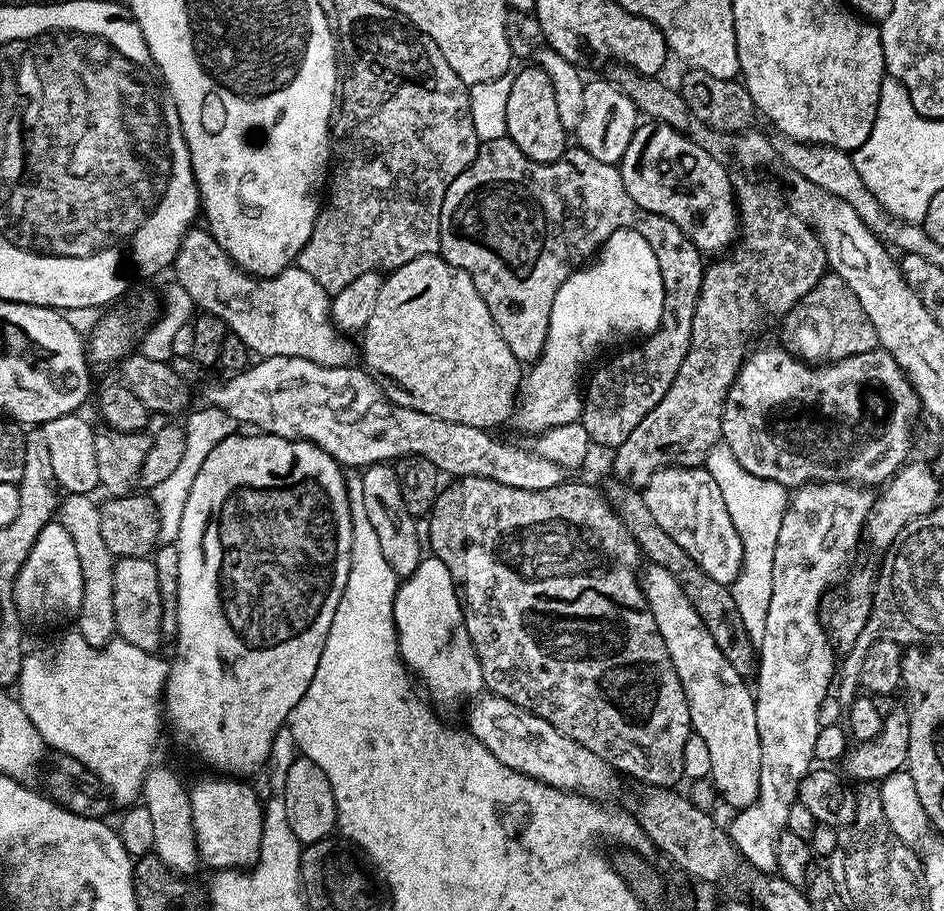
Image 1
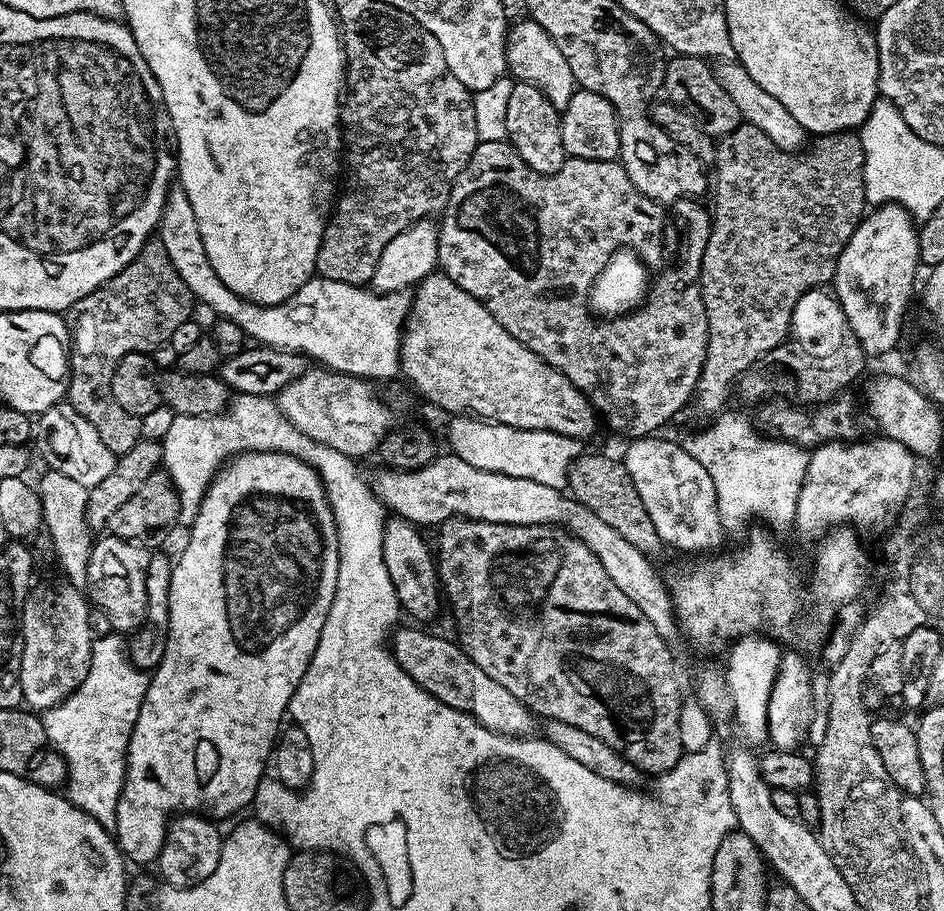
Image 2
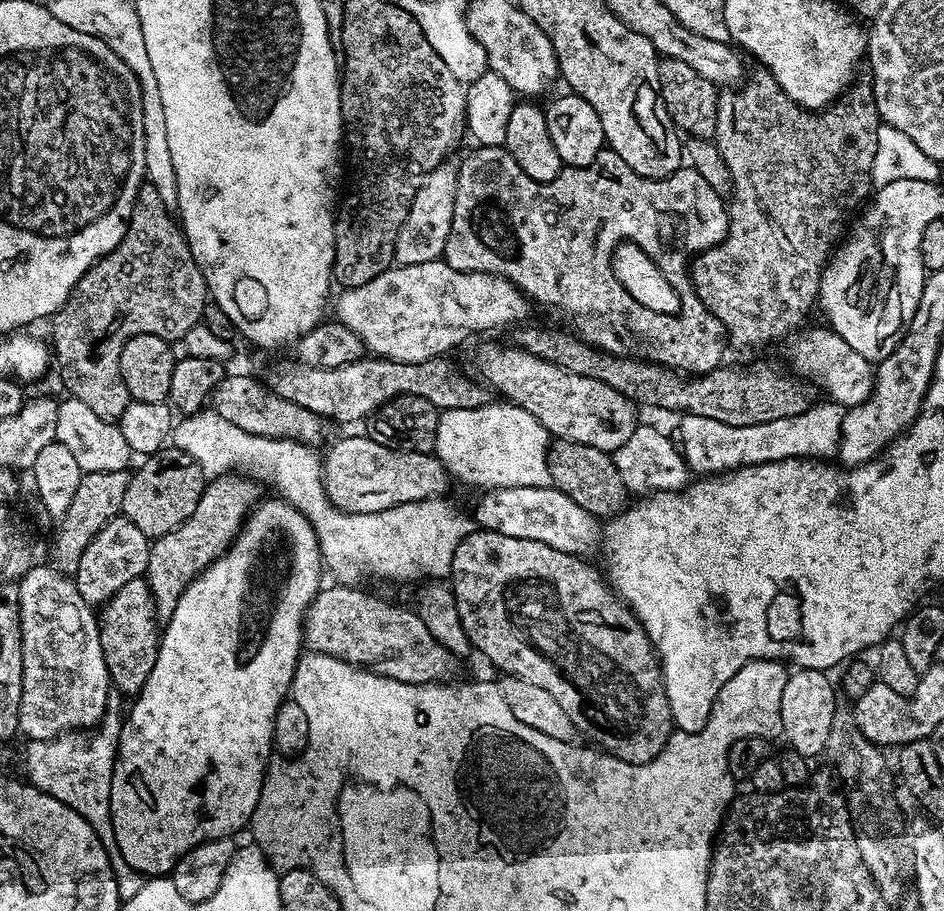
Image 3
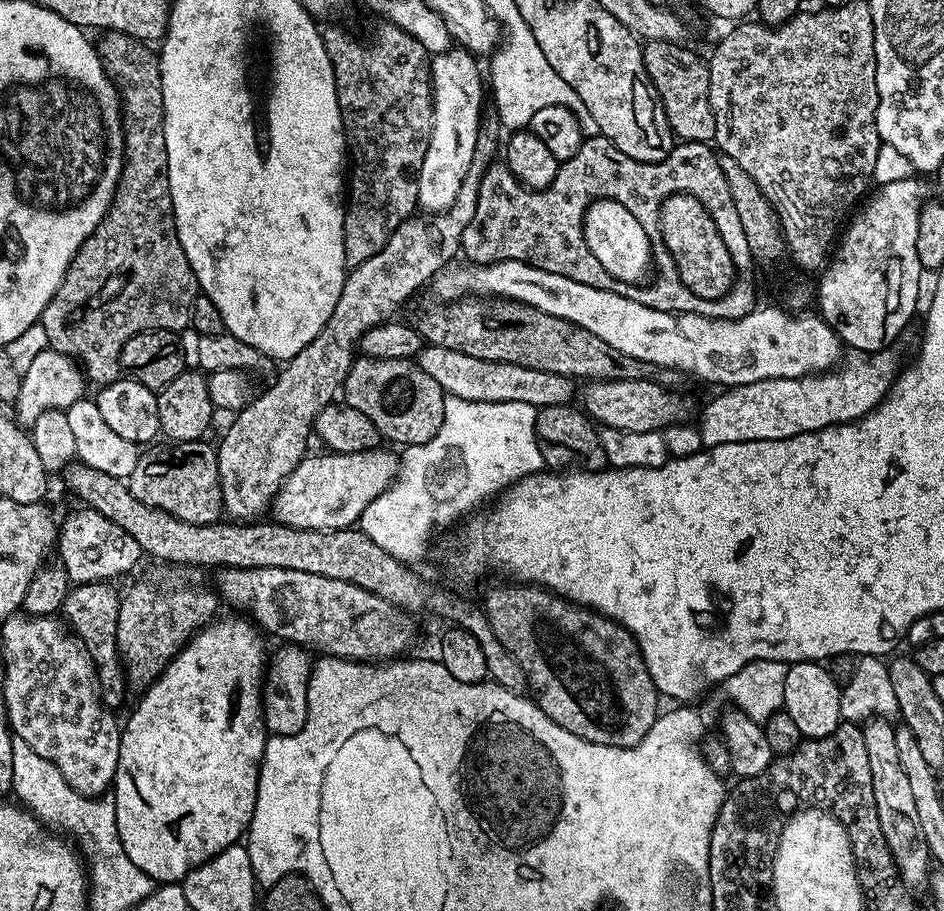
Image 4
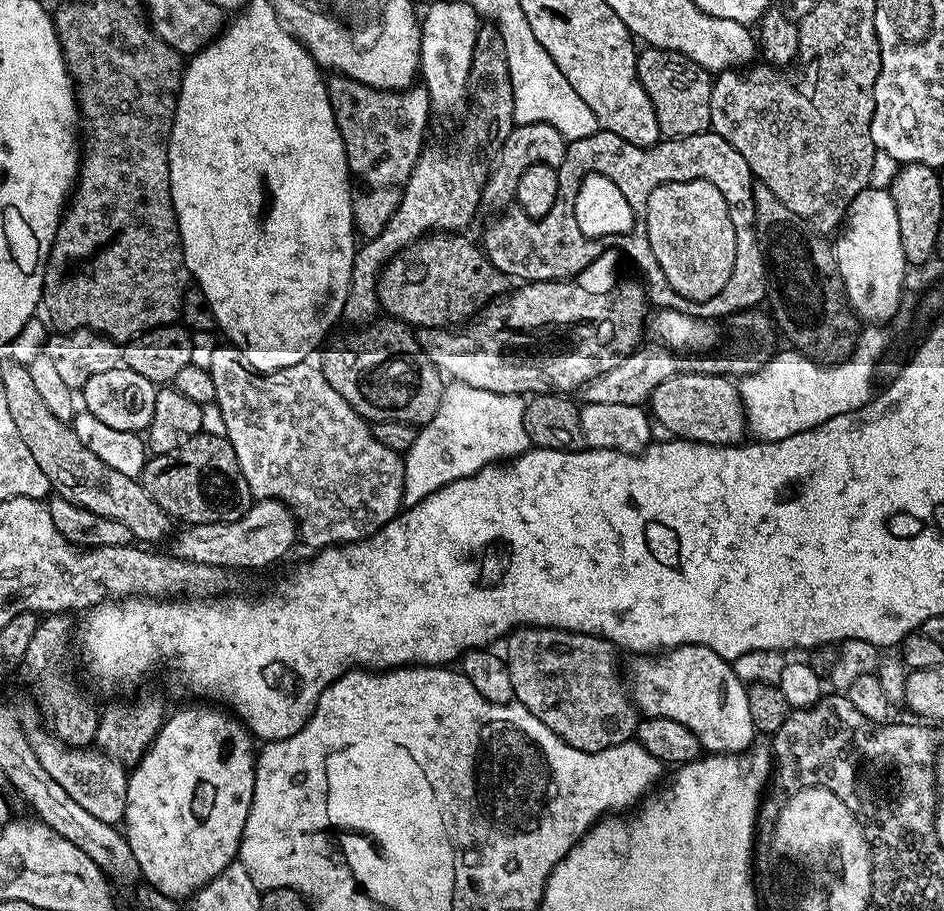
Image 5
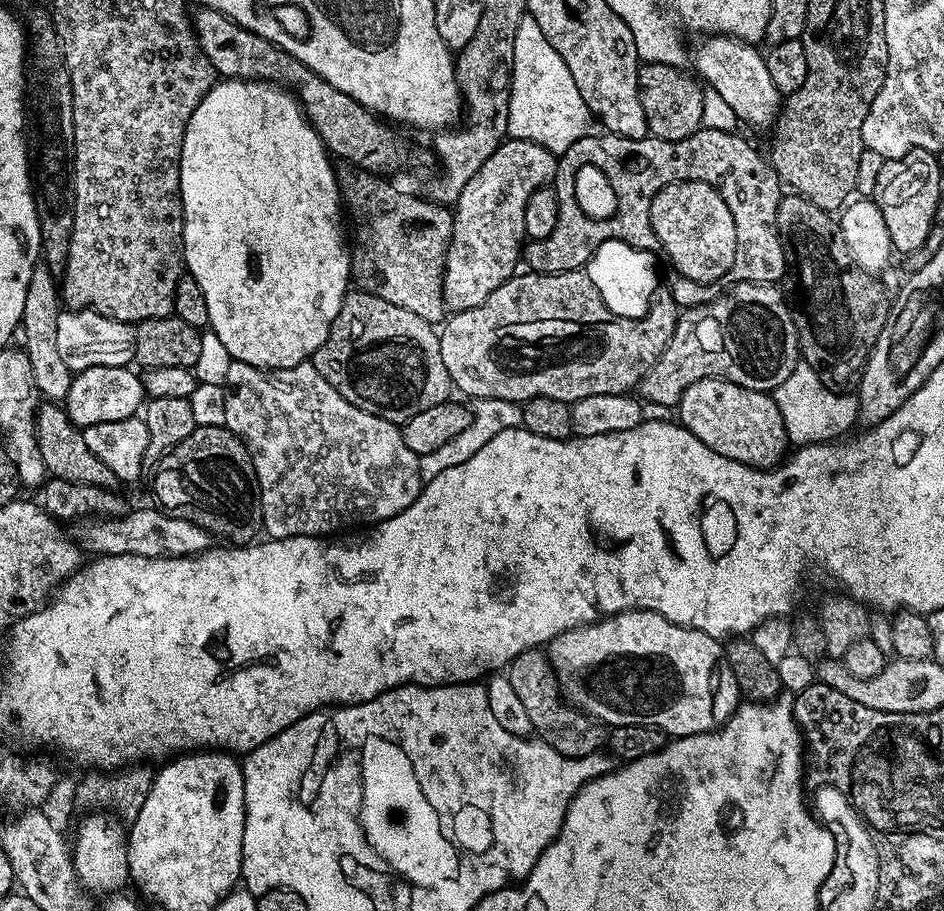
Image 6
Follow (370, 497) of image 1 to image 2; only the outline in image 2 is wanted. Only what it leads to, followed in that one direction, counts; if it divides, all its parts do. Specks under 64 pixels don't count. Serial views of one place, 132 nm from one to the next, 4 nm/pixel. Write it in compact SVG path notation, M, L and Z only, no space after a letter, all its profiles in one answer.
M392 518L384 525L384 541L382 542L382 558L386 562L386 572L390 574L390 582L394 582L396 597L401 609L413 616L413 621L432 620L442 608L442 589L437 561L433 549L420 537L421 529L409 520Z

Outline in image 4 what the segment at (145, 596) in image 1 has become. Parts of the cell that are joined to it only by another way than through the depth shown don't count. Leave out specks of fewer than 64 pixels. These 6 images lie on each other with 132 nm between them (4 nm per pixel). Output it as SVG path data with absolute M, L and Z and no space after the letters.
M84 506L80 510L62 520L58 528L58 560L64 565L69 581L73 585L99 584L126 575L142 559L138 542L121 526L116 526L92 508Z

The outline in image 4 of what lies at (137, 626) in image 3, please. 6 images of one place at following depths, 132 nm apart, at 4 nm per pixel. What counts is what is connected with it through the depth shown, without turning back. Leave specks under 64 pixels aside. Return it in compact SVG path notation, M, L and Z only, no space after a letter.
M108 582L78 584L69 587L64 599L62 620L82 641L84 649L91 654L92 660L96 663L102 699L109 708L116 710L123 702L124 695L129 695L130 689L118 650L118 610L120 609L121 593L115 592L112 587L113 585Z

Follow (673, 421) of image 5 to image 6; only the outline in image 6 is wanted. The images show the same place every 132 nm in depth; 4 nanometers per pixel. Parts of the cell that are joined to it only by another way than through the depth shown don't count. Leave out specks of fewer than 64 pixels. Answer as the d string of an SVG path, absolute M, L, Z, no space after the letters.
M711 376L694 382L681 394L678 412L683 428L690 430L698 442L706 442L714 454L722 454L722 458L749 464L751 468L774 468L789 451L790 441L782 414L767 391L747 389Z

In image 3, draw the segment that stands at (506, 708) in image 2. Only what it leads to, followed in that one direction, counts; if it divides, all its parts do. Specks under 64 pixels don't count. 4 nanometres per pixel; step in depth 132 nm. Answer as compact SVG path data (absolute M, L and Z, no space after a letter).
M333 583L332 588L321 587L320 592L310 602L308 613L304 615L304 648L310 652L330 654L357 668L367 668L369 672L394 678L407 684L439 684L453 679L458 658L446 646L442 646L426 630L426 622L411 607L399 608L380 596L363 592L360 586L345 586Z

